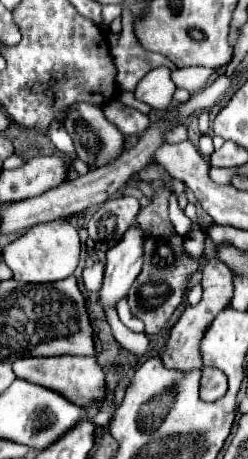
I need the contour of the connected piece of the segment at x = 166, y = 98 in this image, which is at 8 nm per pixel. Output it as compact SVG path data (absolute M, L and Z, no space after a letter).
M156 67L142 77L134 95L138 101L148 103L152 109L168 109L172 103L174 89L176 89L176 85L170 79L170 69Z

